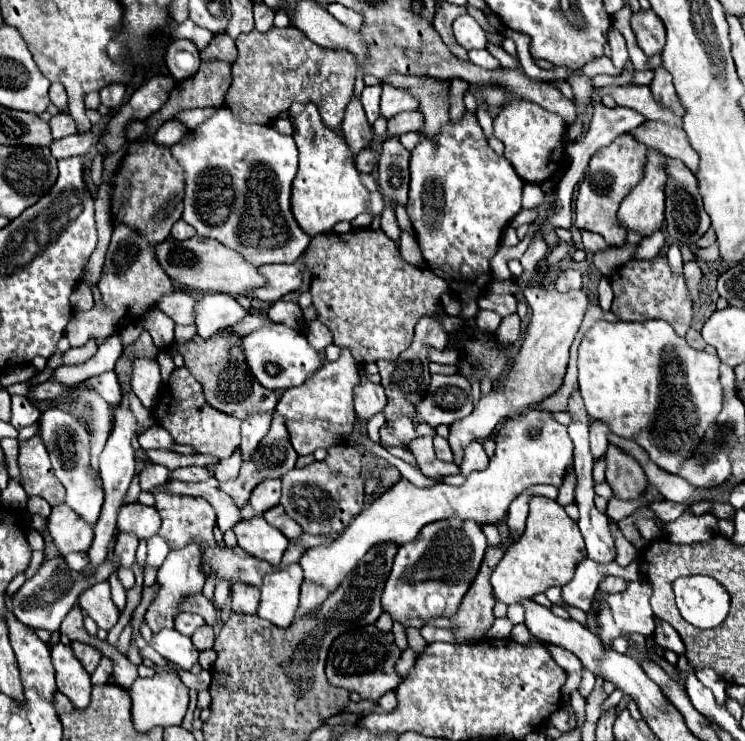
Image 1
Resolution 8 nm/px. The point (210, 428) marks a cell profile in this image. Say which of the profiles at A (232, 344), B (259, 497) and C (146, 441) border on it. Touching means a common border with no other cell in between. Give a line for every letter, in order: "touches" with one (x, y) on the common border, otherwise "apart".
A: touches (206, 398)
B: apart
C: touches (166, 431)

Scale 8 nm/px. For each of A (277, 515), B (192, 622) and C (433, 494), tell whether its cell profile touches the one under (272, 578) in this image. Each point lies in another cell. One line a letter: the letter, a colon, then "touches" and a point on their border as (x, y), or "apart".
A: apart
B: apart
C: touches (302, 569)

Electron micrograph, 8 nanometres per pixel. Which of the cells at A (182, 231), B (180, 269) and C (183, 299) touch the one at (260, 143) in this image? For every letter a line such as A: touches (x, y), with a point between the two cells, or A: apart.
A: touches (190, 225)
B: touches (228, 247)
C: apart

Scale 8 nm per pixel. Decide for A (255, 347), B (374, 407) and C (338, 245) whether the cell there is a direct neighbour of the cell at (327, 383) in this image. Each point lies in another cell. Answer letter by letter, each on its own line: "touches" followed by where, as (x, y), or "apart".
A: touches (306, 378)
B: touches (354, 402)
C: touches (350, 353)

